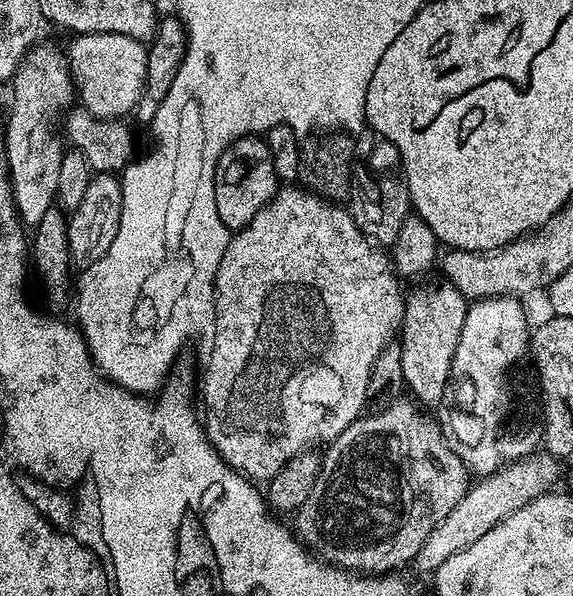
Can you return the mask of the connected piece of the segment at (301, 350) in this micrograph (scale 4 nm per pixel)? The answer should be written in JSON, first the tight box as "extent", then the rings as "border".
{"extent":[203,187,406,482],"border":[[[304,187],[278,188],[275,196],[261,208],[259,215],[255,215],[247,227],[236,230],[230,236],[227,251],[223,251],[223,259],[217,268],[215,282],[215,316],[211,326],[213,350],[209,353],[209,366],[205,369],[203,428],[205,436],[217,448],[217,454],[250,481],[268,482],[279,471],[279,467],[286,465],[292,457],[333,442],[352,421],[362,416],[364,409],[361,408],[364,407],[365,400],[370,400],[371,397],[369,380],[373,365],[386,345],[398,336],[405,314],[406,294],[401,293],[402,282],[394,270],[390,254],[380,253],[379,250],[381,249],[366,236],[363,229],[353,222],[352,215],[345,207],[327,201]]]}

